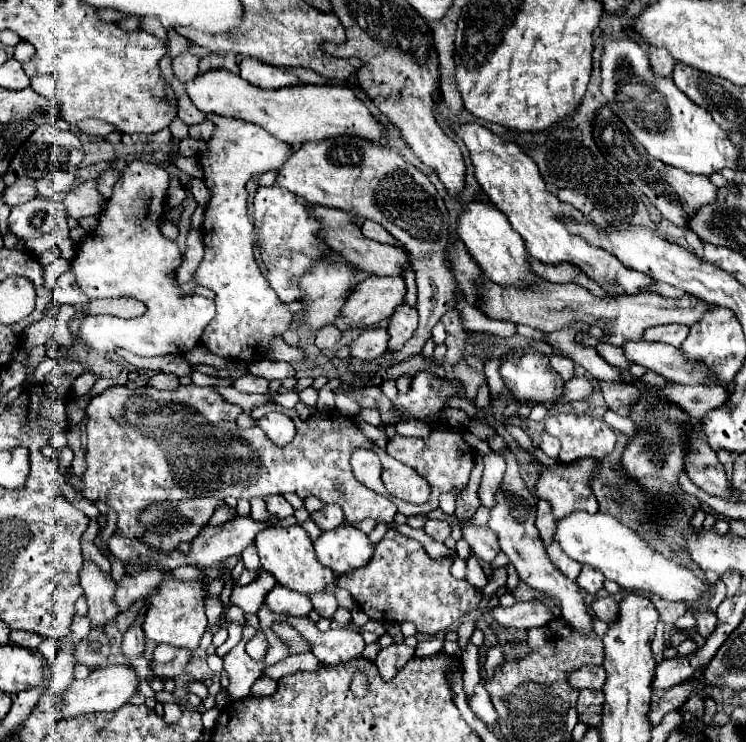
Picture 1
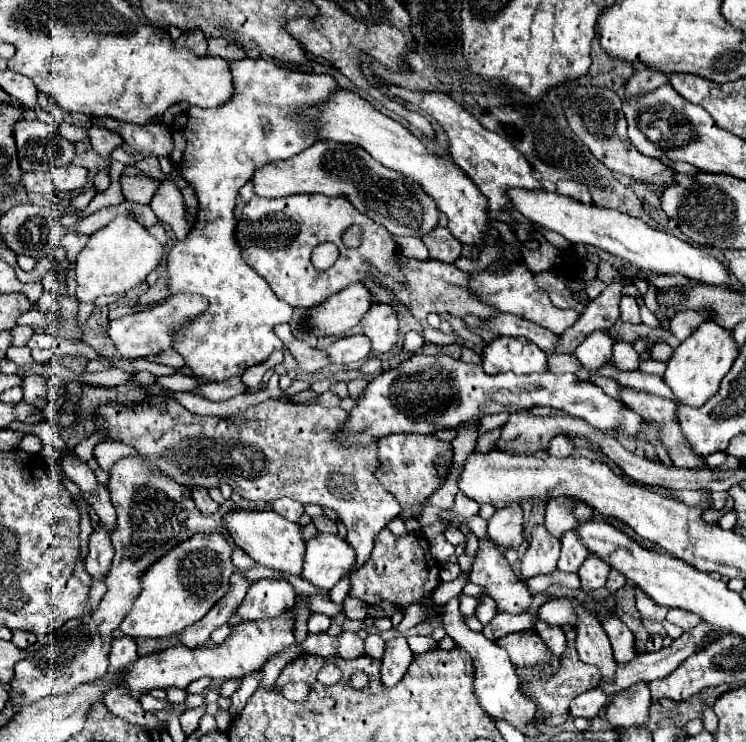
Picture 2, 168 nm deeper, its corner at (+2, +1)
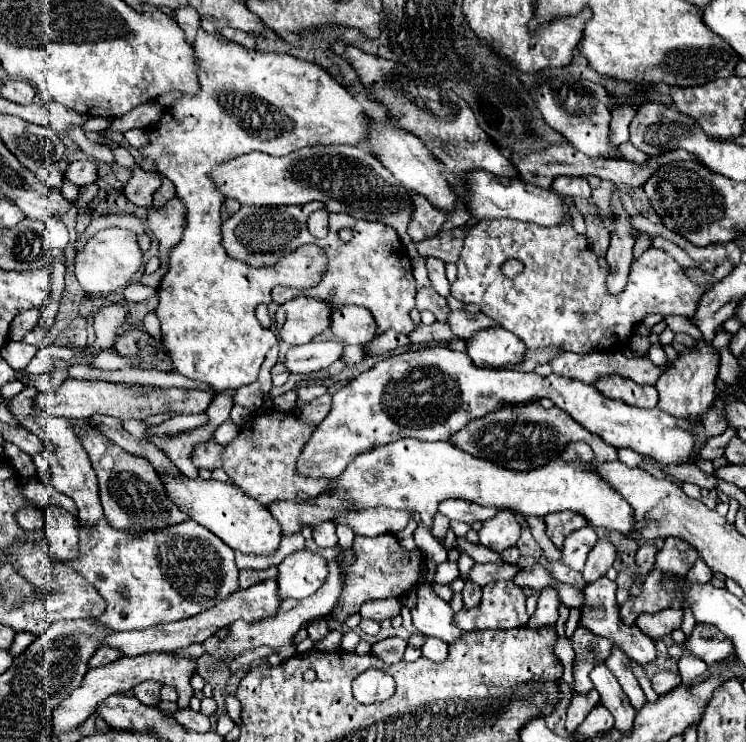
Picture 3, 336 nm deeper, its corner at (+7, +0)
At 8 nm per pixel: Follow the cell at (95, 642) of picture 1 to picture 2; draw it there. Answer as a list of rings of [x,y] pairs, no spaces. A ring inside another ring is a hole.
[[[139,456],[117,460],[109,470],[107,486],[111,492],[111,504],[117,512],[117,526],[111,532],[115,556],[105,580],[109,590],[93,616],[65,622],[59,630],[43,636],[27,648],[27,656],[15,664],[15,678],[9,682],[7,706],[13,708],[13,714],[45,696],[71,692],[75,686],[107,674],[107,650],[111,648],[113,630],[123,620],[123,614],[131,610],[131,602],[135,602],[135,594],[139,592],[139,574],[143,574],[155,558],[167,554],[171,546],[185,542],[199,530],[217,530],[221,524],[219,514],[201,514],[195,502],[191,502],[185,486],[173,482],[167,474],[143,462]]]

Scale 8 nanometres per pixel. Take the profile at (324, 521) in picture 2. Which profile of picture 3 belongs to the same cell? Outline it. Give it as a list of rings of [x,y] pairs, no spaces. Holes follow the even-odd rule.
[[[318,523],[318,527],[314,527],[314,531],[312,531],[312,537],[318,547],[332,547],[338,543],[336,525],[334,523]]]

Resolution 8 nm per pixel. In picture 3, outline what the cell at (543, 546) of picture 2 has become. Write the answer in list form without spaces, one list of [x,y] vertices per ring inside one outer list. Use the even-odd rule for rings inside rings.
[[[476,563],[474,569],[468,573],[468,579],[474,581],[476,585],[484,587],[486,583],[494,581],[494,579],[514,579],[516,575],[520,573],[520,567],[518,565],[512,565],[512,563]]]

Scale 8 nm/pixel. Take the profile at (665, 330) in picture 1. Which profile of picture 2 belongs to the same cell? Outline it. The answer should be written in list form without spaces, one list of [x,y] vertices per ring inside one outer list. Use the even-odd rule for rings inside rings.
[[[681,310],[671,320],[671,332],[679,340],[685,340],[691,336],[693,330],[697,330],[697,326],[701,326],[703,322],[709,322],[709,318],[711,314],[707,314],[707,310]]]

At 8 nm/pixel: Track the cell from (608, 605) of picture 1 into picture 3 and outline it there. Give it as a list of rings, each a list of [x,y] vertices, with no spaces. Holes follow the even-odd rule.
[[[612,647],[612,653],[606,659],[606,665],[616,675],[618,683],[622,685],[622,689],[628,695],[634,709],[640,709],[646,703],[646,697],[644,697],[644,693],[642,693],[642,689],[638,685],[638,679],[634,675],[632,667],[630,667],[630,657],[624,651],[618,651],[618,647]]]

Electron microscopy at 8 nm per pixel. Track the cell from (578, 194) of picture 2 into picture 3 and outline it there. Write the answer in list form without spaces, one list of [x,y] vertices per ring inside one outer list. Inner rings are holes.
[[[556,177],[554,183],[552,183],[552,189],[560,195],[584,197],[584,199],[588,199],[590,193],[592,193],[586,179],[580,179],[580,177]]]

